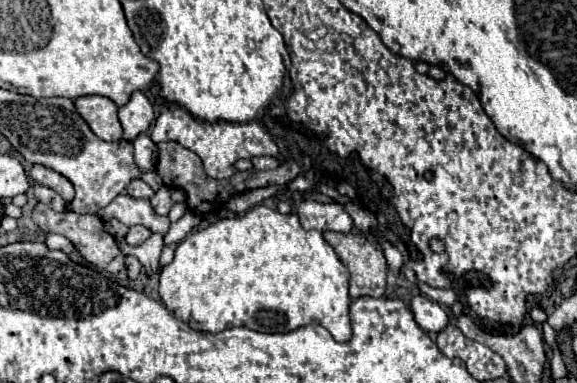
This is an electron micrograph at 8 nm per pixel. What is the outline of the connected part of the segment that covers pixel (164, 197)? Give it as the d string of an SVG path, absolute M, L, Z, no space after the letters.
M168 187L158 189L158 191L154 193L154 197L150 199L150 203L152 203L152 207L154 207L154 211L156 211L158 215L168 215L168 211L170 211L170 207L172 207L170 189L168 189Z

